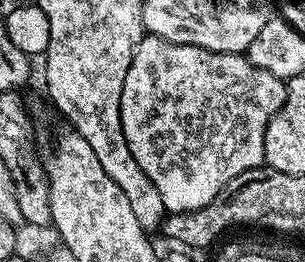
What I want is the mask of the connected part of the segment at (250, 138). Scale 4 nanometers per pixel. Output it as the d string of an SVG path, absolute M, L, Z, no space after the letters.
M146 35L142 37L137 49L133 52L131 67L127 71L127 79L123 79L123 95L121 96L121 126L123 135L127 139L127 147L131 147L131 155L135 155L135 163L155 183L155 191L163 195L163 203L169 213L190 213L196 209L207 207L235 175L243 175L243 171L248 169L259 169L265 165L265 136L267 135L267 123L283 107L285 102L286 82L280 77L271 75L271 71L263 71L249 62L248 56L240 53L216 53L207 51L201 47L191 47L190 45L180 45L171 43L162 37Z

